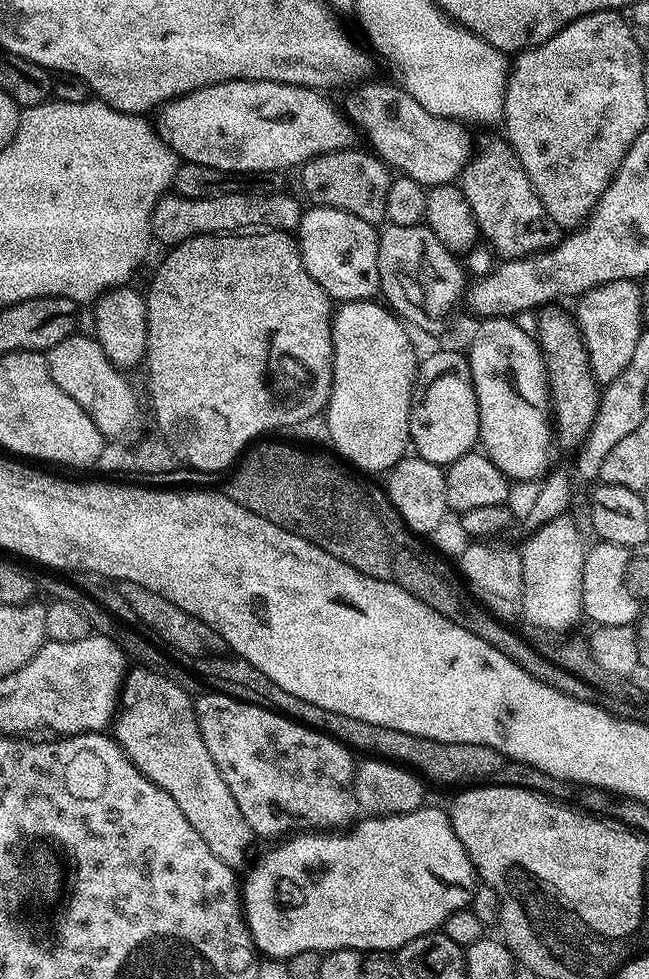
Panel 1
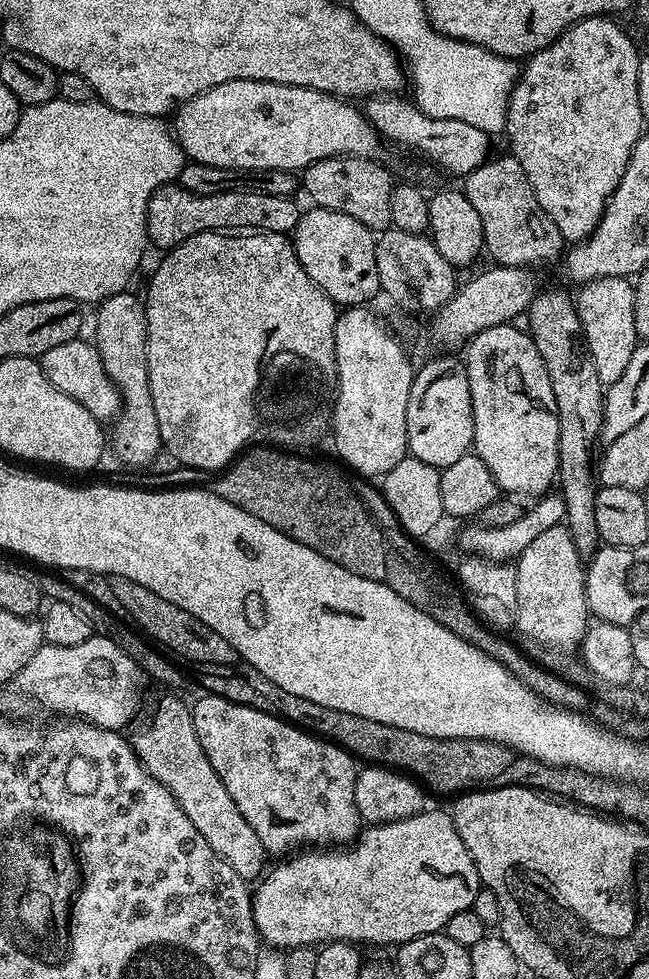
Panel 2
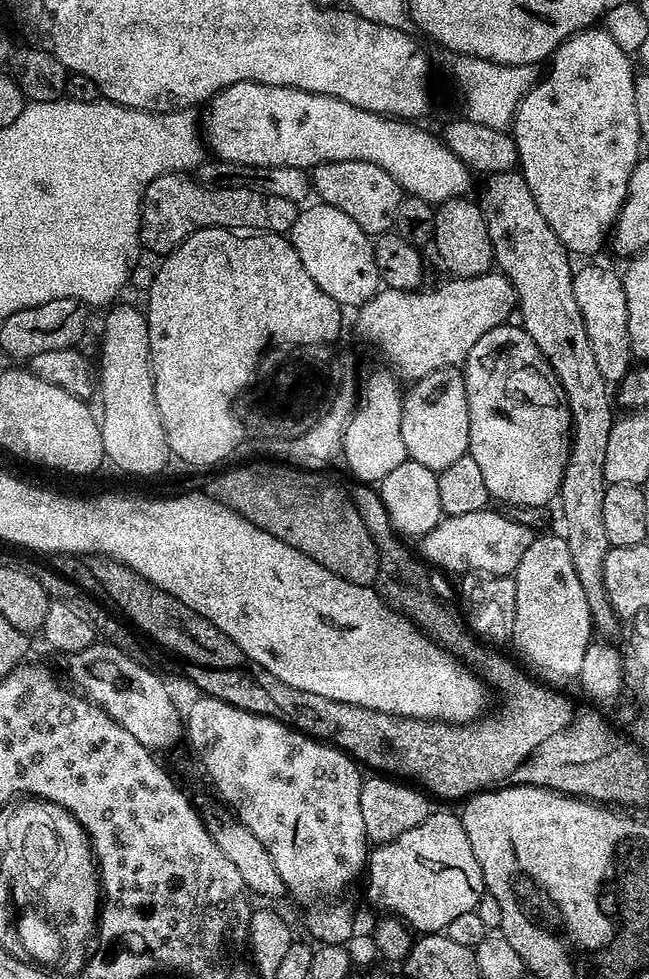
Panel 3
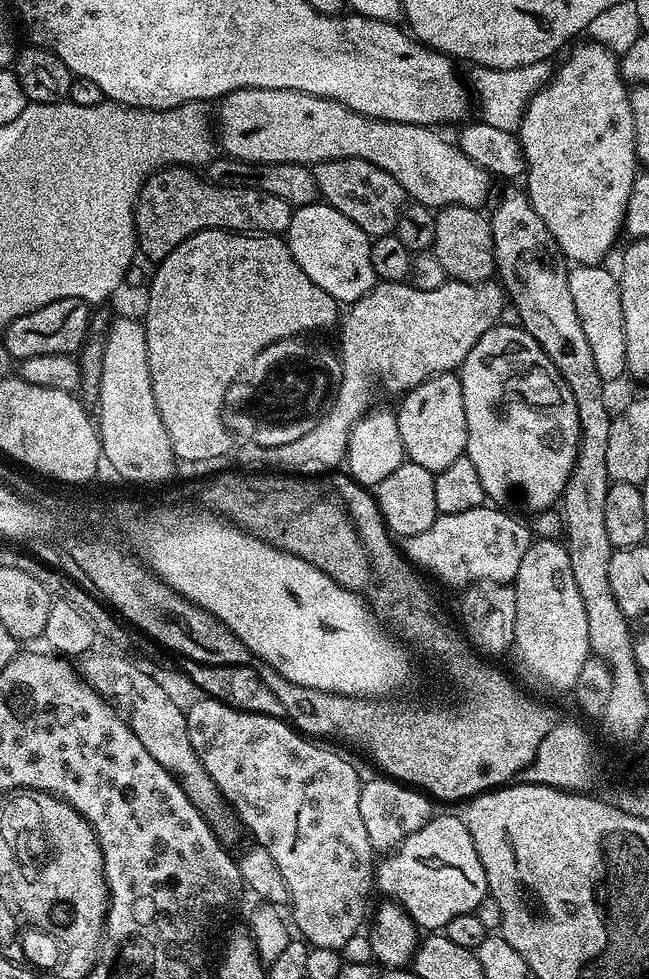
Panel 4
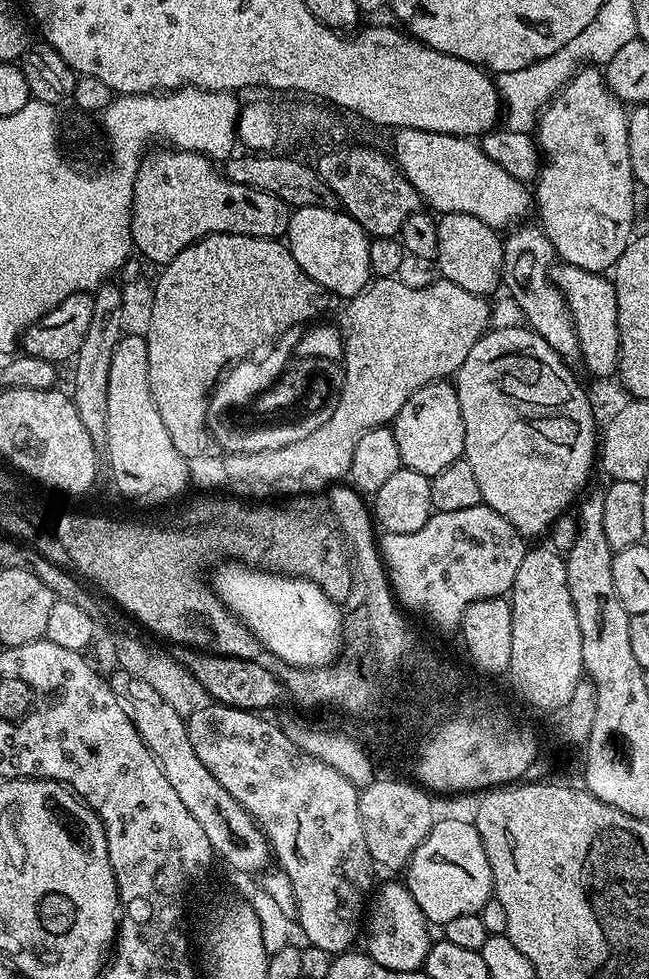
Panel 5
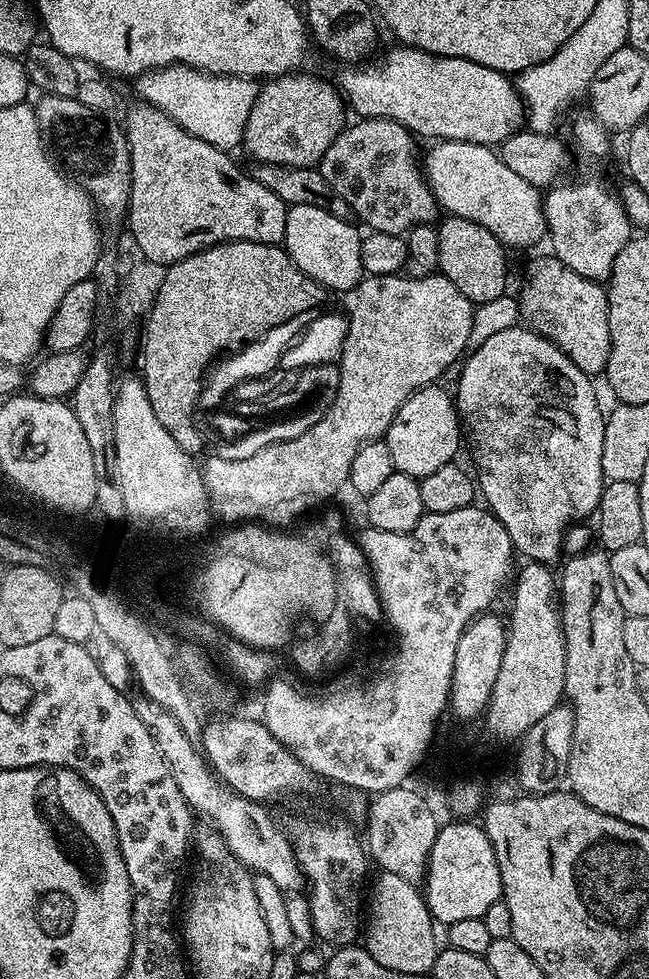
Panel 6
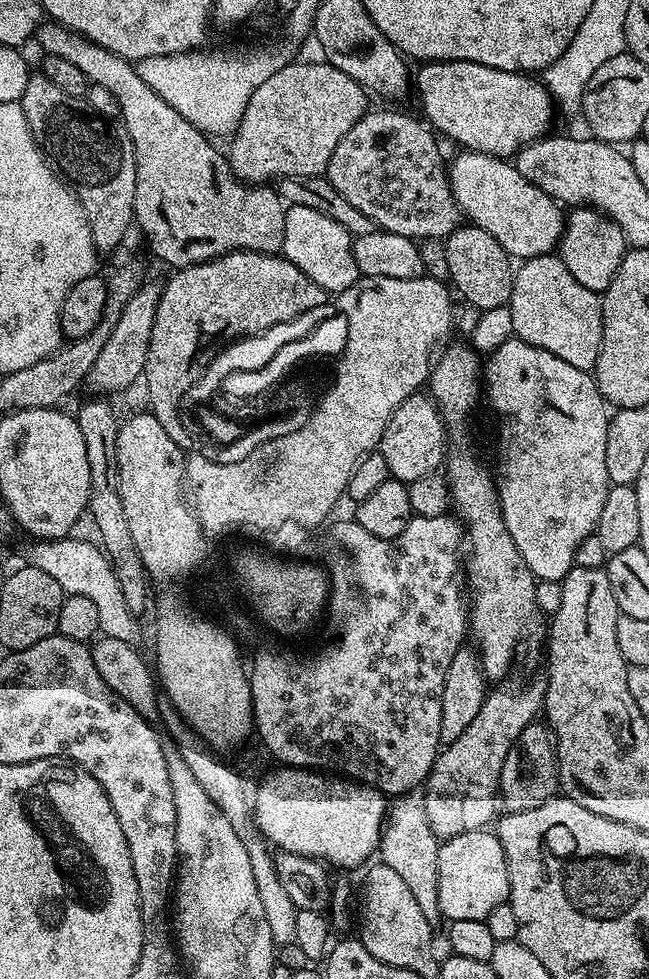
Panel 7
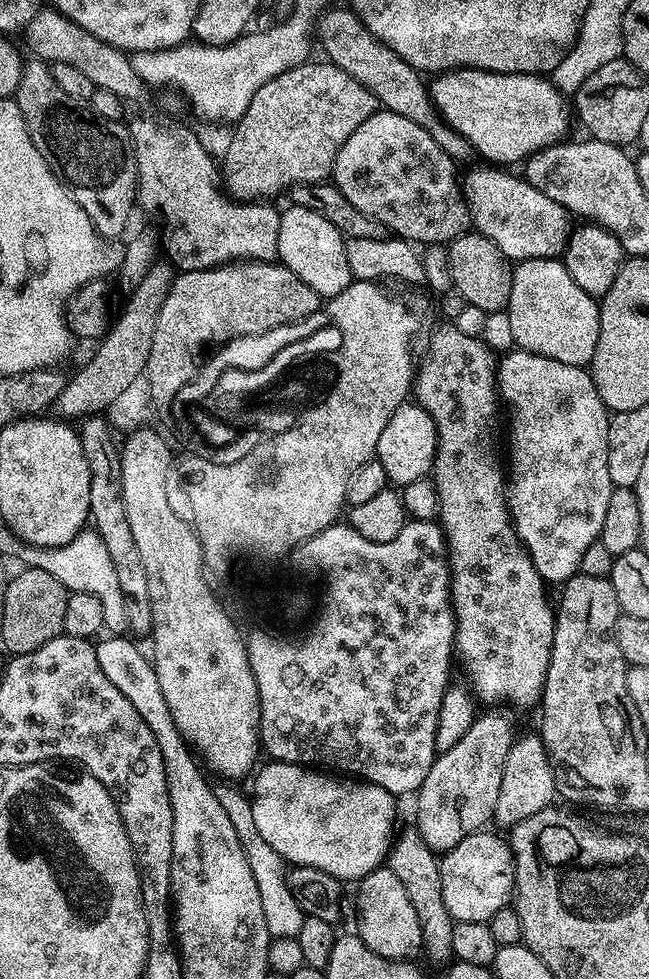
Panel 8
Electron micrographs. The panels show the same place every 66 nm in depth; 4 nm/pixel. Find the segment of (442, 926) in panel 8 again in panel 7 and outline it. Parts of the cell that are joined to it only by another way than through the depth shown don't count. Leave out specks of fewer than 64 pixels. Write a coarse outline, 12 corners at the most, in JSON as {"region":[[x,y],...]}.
{"region":[[391,801],[378,856],[425,918],[441,919],[438,854],[423,803]]}

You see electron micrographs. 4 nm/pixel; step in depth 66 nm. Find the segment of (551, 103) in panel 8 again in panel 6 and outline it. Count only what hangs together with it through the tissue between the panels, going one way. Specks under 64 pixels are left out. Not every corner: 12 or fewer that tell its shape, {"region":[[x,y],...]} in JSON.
{"region":[[395,46],[348,66],[360,118],[499,146],[526,124],[505,73]]}

